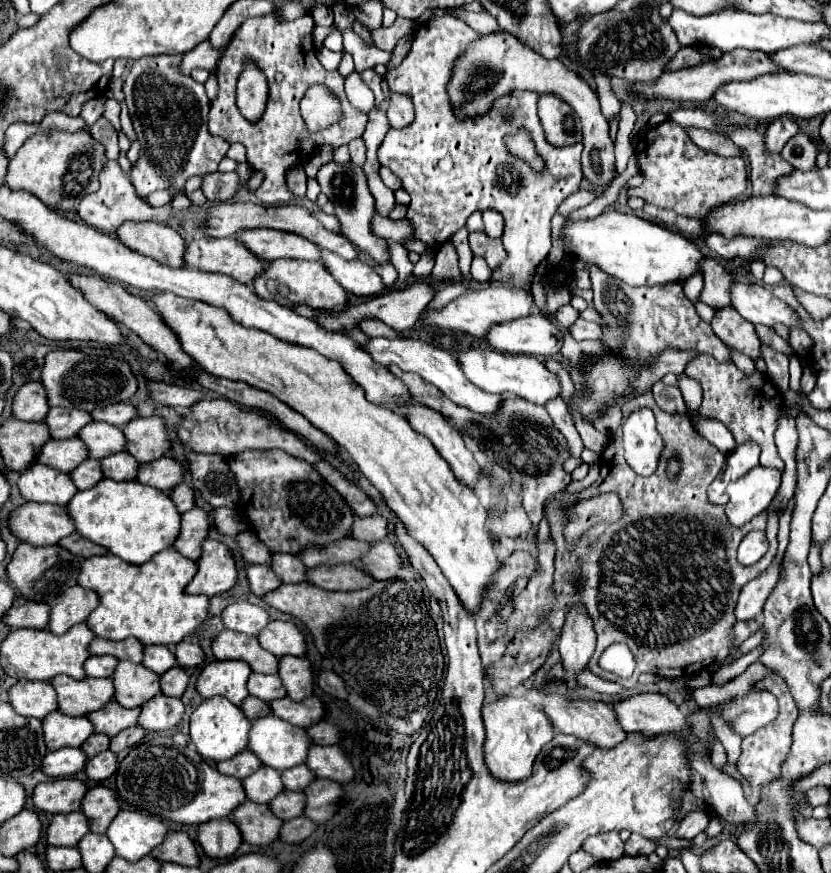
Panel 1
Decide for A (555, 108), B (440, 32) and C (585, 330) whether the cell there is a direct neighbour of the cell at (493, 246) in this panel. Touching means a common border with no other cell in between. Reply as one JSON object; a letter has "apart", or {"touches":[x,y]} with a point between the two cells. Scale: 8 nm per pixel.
{"A":"apart","B":{"touches":[506,255]},"C":"apart"}

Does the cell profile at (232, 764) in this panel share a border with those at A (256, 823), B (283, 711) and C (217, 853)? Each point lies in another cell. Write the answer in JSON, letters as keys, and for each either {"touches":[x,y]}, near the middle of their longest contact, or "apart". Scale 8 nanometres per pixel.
{"A":"apart","B":"apart","C":"apart"}

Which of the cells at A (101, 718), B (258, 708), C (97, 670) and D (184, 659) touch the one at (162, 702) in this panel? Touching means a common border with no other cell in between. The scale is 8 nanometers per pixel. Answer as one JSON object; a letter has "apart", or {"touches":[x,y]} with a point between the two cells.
{"A":{"touches":[138,715]},"B":"apart","C":"apart","D":"apart"}

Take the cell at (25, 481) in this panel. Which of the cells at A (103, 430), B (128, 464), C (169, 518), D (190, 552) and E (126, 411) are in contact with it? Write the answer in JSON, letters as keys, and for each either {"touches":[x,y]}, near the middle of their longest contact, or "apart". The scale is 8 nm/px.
{"A":"apart","B":"apart","C":{"touches":[72,498]},"D":"apart","E":"apart"}

